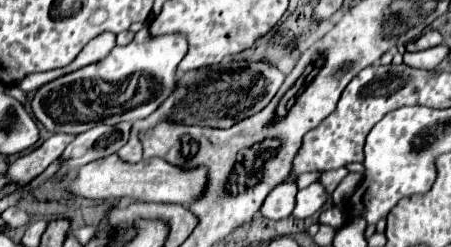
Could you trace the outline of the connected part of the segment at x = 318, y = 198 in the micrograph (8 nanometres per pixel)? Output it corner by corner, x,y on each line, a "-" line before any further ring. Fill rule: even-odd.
313,183
309,185
307,189
301,189
297,193
297,205
295,205
295,211
293,215
297,219
307,219
311,215
315,215
317,211
323,209
323,205
327,203
327,191
323,189
321,183

